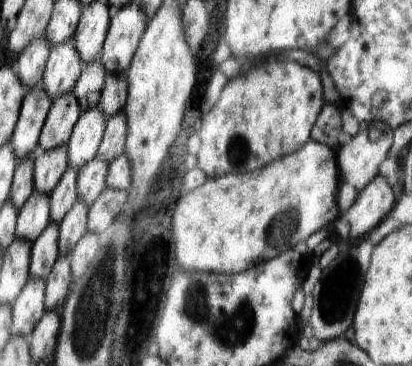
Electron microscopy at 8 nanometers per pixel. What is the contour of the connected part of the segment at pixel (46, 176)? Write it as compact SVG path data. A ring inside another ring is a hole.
M61 145L57 149L41 152L35 163L35 185L36 188L53 197L53 193L57 191L61 179L63 179L71 166L69 159L69 147Z

